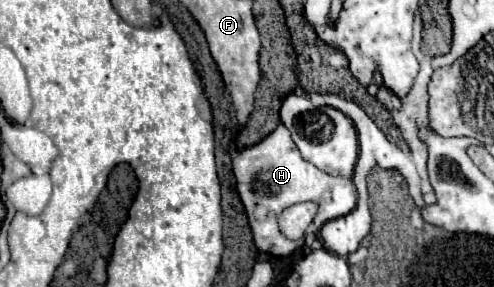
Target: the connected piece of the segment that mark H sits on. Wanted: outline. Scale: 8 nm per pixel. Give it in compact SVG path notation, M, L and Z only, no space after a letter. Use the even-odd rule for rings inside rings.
M279 125L273 133L269 133L261 143L237 153L233 157L233 173L237 179L237 191L245 205L249 225L253 229L255 245L257 249L277 255L277 257L289 257L295 249L303 245L303 239L289 241L281 235L277 219L283 209L295 205L313 201L317 205L317 215L313 223L309 225L307 233L317 233L323 223L337 219L339 215L347 215L356 206L357 193L351 179L334 177L319 171L317 167L309 165L297 151L297 145L291 139L289 129L285 125Z

